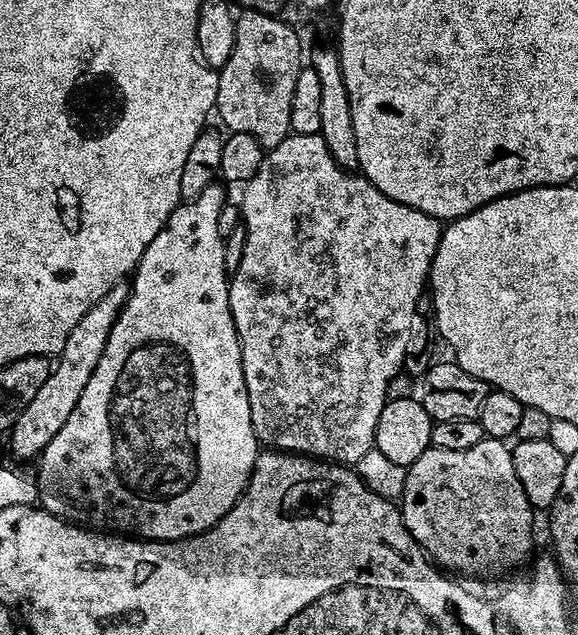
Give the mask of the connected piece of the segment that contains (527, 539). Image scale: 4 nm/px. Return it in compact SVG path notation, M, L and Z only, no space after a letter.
M485 438L482 442L478 442L478 446L470 446L470 450L438 450L430 446L407 469L408 477L406 478L406 490L402 497L404 525L406 526L406 530L410 530L410 534L420 543L420 547L428 553L429 557L431 557L441 569L447 570L452 574L459 574L464 578L484 578L489 575L487 572L500 574L505 570L519 569L516 567L518 567L524 559L527 561L529 557L533 555L532 515L534 515L534 509L531 502L526 498L526 490L522 490L522 482L518 482L518 474L514 474L512 449L505 441Z

